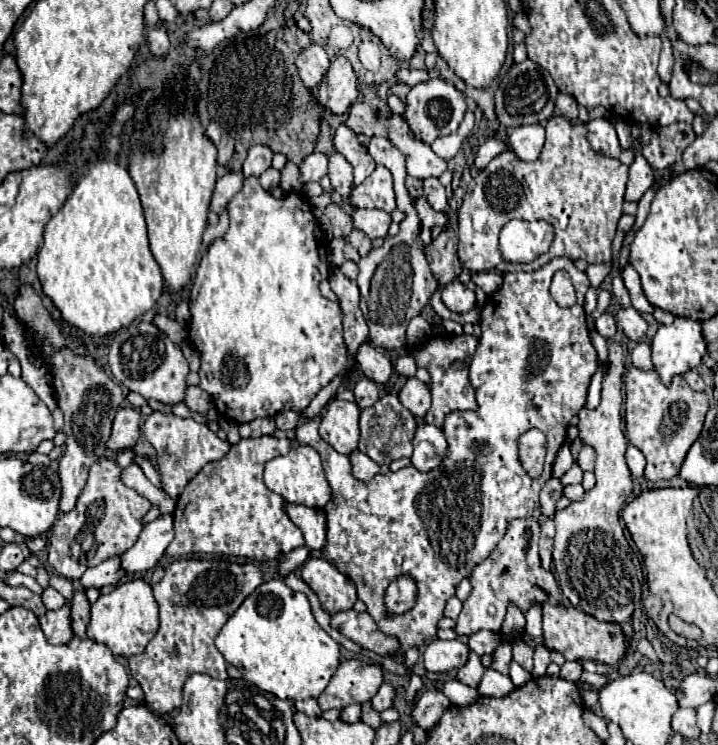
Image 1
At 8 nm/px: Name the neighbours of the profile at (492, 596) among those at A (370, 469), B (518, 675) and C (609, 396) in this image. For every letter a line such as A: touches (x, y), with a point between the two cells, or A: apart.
A: apart
B: apart
C: touches (557, 581)

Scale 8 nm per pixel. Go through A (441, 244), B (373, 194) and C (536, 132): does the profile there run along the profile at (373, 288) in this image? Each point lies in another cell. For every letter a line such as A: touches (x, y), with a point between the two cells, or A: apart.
A: touches (430, 267)
B: touches (392, 181)
C: apart

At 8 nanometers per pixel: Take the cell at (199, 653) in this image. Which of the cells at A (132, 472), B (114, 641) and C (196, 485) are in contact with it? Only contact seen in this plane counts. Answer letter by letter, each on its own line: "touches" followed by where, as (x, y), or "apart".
A: apart
B: touches (158, 623)
C: touches (197, 555)

